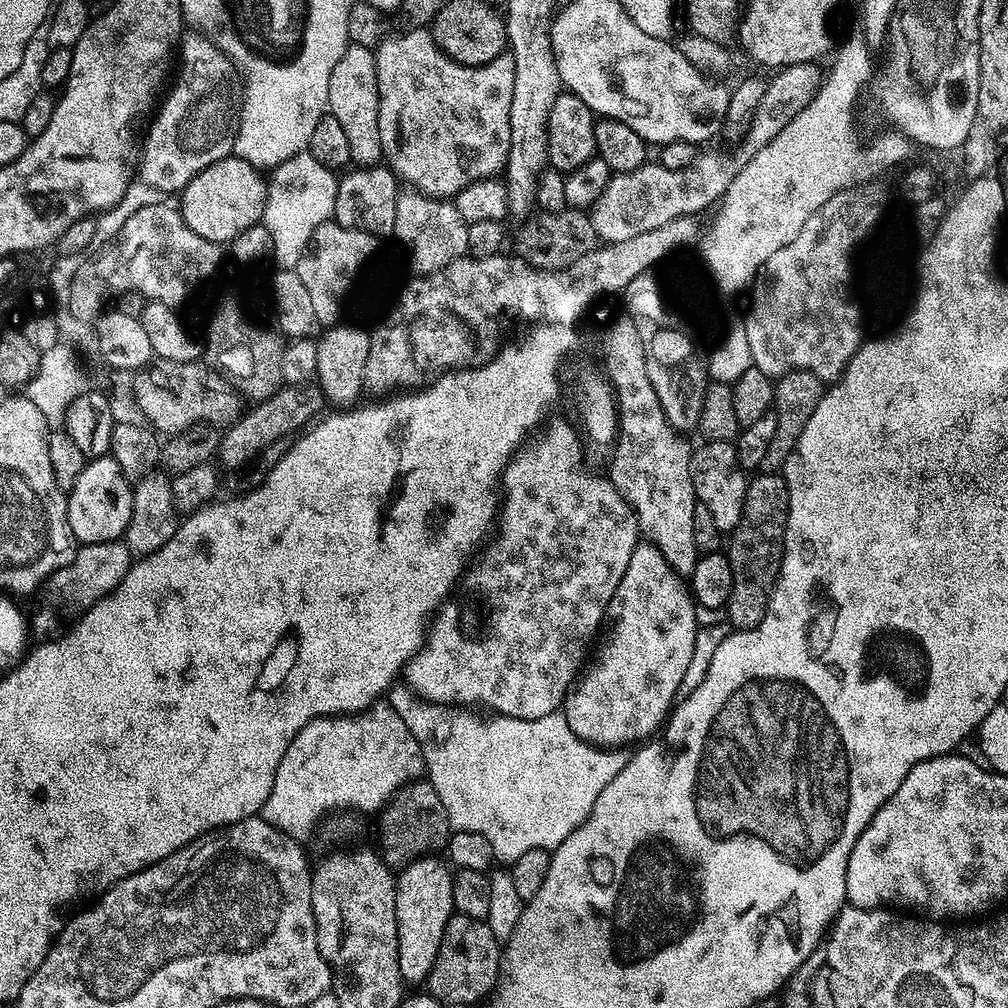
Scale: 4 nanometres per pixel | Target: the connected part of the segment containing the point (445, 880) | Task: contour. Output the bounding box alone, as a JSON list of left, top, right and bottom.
[396,855,454,985]

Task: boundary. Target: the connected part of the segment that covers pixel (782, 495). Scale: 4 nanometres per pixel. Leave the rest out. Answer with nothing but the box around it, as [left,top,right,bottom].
[726,474,790,632]

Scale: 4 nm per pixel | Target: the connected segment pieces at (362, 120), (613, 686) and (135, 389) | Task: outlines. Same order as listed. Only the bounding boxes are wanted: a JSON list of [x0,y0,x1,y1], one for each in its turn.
[[328,43,382,166],[562,542,698,748],[131,358,242,434]]

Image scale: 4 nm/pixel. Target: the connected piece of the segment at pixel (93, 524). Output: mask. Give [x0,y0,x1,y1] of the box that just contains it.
[67,455,133,544]

